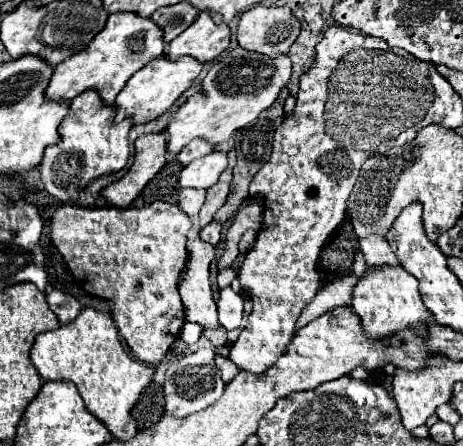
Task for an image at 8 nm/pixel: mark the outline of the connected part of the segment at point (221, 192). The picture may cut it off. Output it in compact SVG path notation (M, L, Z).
M230 151L228 153L228 167L226 167L226 171L220 175L220 181L214 185L214 187L210 187L208 189L208 193L206 193L206 201L204 201L204 205L202 205L202 209L200 209L200 229L204 229L210 221L212 221L212 217L214 217L214 213L222 207L222 203L226 201L226 195L228 195L228 191L230 191L230 181L232 181L232 169L234 169L234 163L236 163L236 155L234 155L234 151Z

